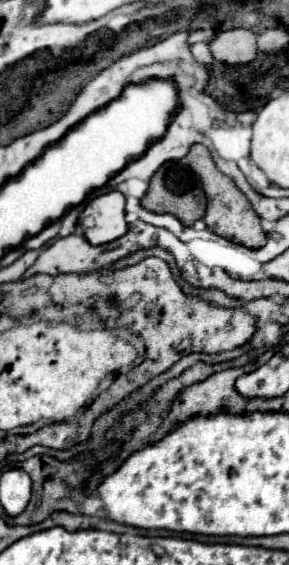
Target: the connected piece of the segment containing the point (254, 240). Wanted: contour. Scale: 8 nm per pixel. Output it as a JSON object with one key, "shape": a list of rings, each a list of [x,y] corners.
{"shape":[[[195,144],[189,154],[187,154],[189,166],[191,170],[201,178],[203,190],[207,194],[207,214],[203,216],[203,222],[209,226],[209,230],[213,230],[217,236],[227,238],[231,242],[237,242],[245,248],[261,248],[267,242],[267,234],[261,228],[261,220],[255,214],[255,210],[249,206],[249,200],[237,190],[235,182],[221,174],[209,154],[209,150],[203,144]]]}

